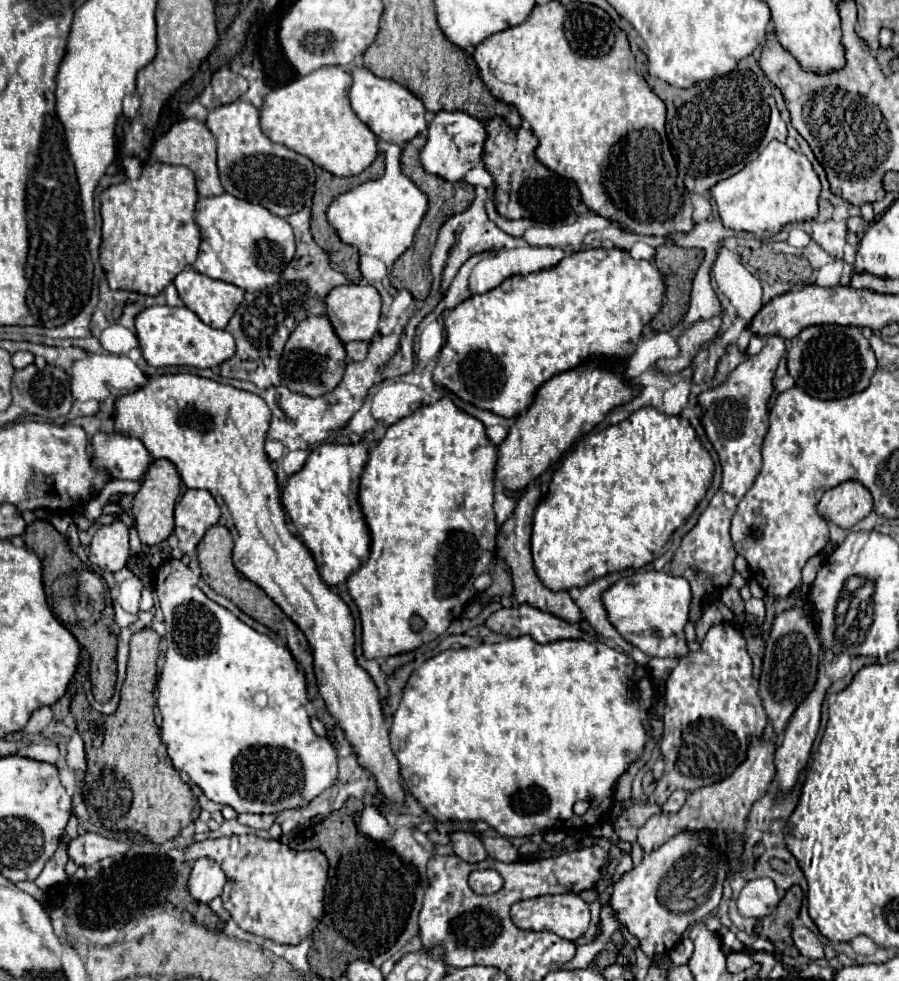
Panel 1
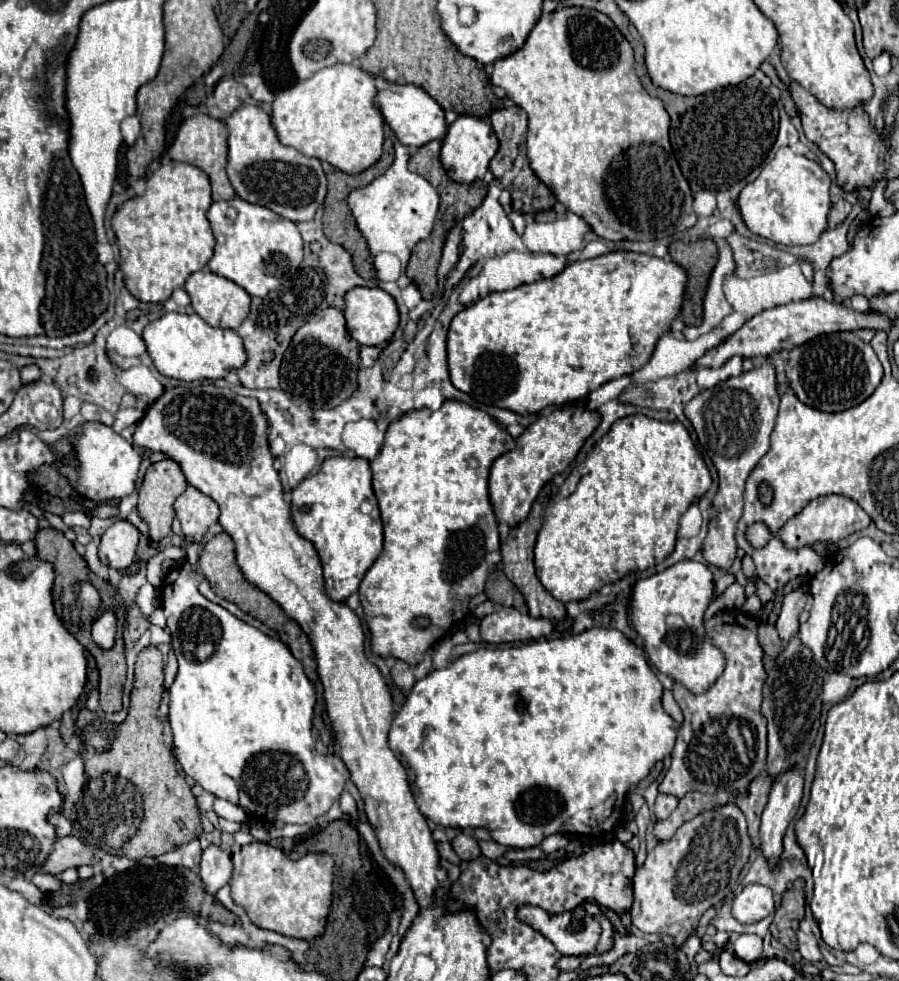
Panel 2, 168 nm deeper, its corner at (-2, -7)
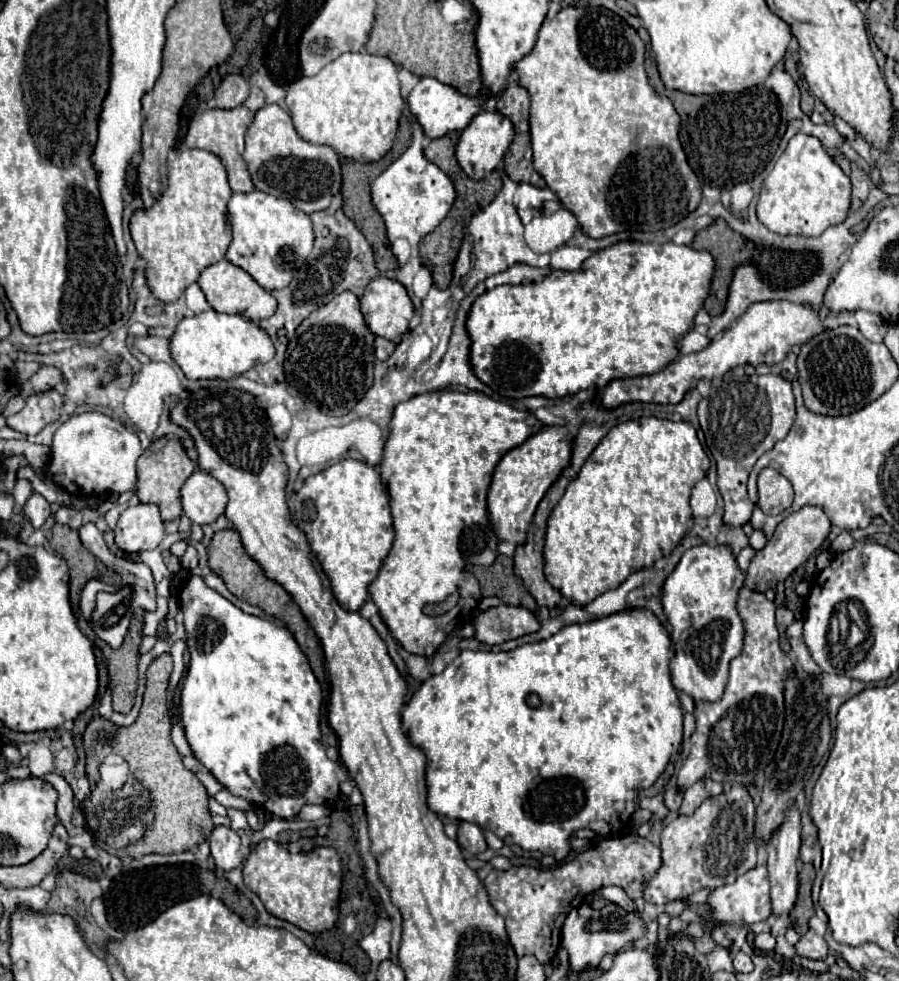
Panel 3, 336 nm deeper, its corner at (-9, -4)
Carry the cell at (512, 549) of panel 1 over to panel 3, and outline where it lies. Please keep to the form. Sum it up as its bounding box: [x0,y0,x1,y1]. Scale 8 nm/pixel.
[514,474,570,610]

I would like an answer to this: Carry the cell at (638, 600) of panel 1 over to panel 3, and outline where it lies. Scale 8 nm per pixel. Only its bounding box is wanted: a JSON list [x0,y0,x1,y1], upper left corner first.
[662,544,744,700]

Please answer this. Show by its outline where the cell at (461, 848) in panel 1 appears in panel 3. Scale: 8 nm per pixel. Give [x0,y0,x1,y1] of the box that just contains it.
[458,822,488,854]

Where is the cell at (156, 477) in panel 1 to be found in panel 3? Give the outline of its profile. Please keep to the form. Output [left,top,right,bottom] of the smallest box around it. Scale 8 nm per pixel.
[136,440,194,522]

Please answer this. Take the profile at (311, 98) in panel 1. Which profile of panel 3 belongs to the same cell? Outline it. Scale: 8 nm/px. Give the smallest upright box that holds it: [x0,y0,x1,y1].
[285,52,404,162]

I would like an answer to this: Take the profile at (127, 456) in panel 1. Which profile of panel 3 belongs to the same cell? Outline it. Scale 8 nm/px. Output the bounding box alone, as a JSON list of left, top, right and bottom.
[48,412,142,496]

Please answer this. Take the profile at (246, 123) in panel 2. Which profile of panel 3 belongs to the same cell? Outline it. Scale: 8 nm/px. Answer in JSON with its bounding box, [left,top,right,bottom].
[242,104,340,214]

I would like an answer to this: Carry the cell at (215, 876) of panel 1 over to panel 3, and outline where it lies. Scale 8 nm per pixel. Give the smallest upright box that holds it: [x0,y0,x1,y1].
[208,826,244,872]

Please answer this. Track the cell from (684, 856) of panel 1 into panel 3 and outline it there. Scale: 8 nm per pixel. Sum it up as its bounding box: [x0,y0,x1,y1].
[644,786,756,904]

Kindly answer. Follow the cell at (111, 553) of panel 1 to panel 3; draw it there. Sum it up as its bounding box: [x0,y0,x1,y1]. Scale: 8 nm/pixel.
[114,504,164,554]

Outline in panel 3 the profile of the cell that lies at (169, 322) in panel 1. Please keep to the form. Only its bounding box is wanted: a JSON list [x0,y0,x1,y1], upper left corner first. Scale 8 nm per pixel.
[170,310,274,380]

